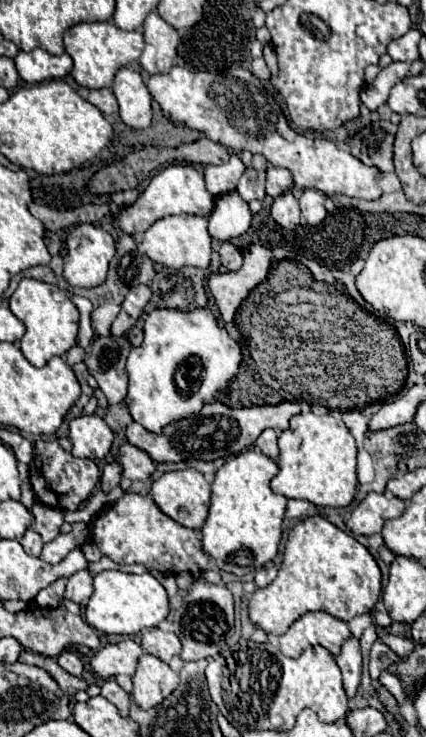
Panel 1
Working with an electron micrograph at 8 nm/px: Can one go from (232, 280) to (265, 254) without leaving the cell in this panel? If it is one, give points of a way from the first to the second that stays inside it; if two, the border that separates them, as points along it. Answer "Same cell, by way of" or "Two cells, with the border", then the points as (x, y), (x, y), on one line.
Same cell, by way of (253, 276)

